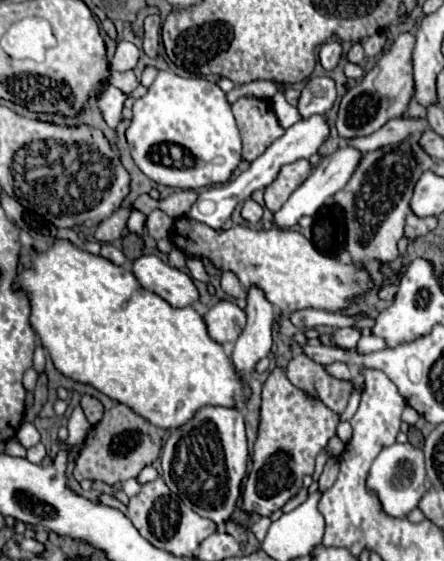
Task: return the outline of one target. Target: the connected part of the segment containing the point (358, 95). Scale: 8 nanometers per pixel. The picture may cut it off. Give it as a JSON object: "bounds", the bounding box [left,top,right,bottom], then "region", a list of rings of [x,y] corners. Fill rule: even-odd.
{"bounds":[336,34,414,140],"region":[[[400,34],[396,36],[394,44],[380,56],[378,64],[362,78],[362,82],[356,84],[356,88],[350,88],[342,102],[340,112],[336,120],[336,128],[340,138],[352,140],[360,136],[370,136],[372,132],[380,130],[390,118],[402,116],[408,108],[408,102],[414,92],[414,80],[412,80],[412,50],[414,50],[414,36],[412,34]]]}

